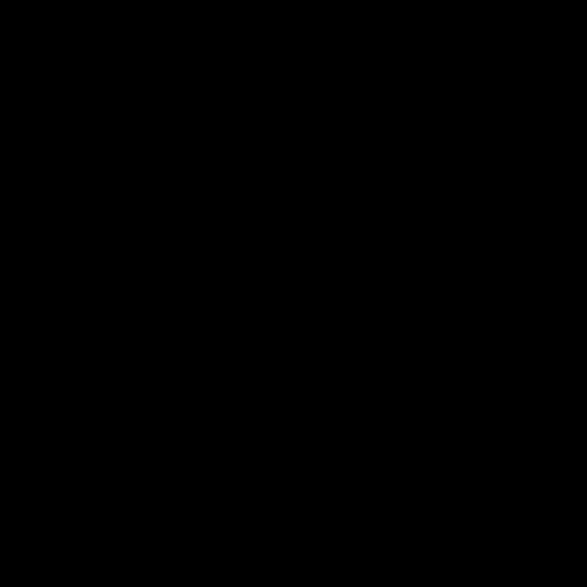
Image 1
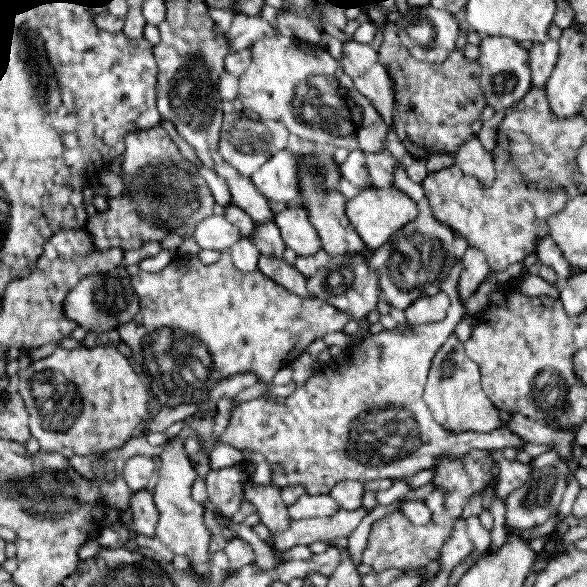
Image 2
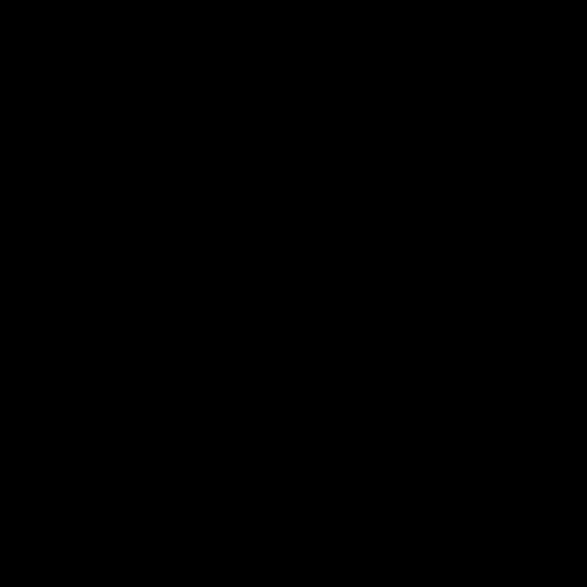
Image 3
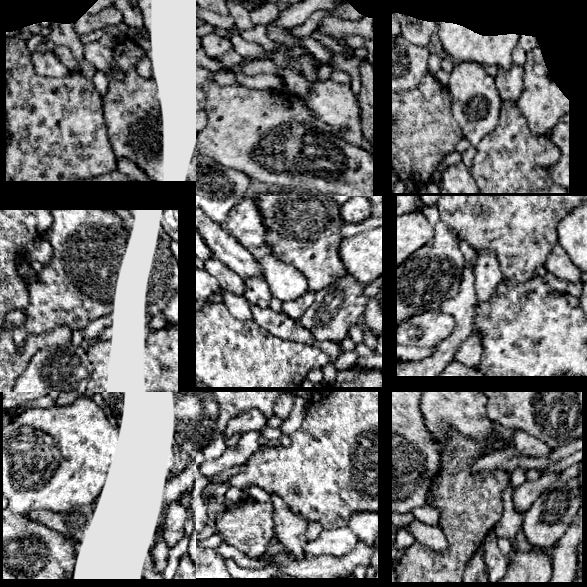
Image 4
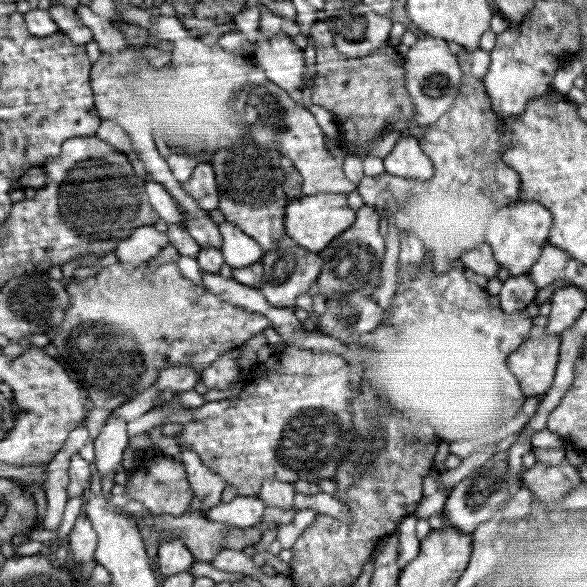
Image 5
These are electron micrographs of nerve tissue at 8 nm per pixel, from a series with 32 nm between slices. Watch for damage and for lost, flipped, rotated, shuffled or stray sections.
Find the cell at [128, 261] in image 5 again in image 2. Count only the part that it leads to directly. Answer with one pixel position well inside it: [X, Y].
[216, 233]

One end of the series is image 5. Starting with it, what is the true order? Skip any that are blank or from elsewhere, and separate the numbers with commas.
5, 4, 2

